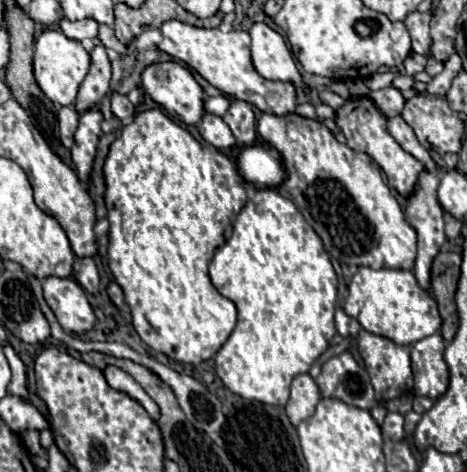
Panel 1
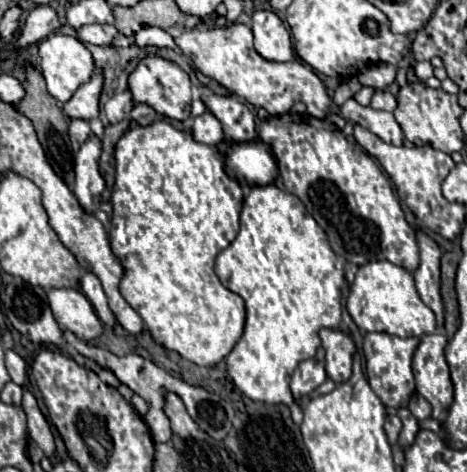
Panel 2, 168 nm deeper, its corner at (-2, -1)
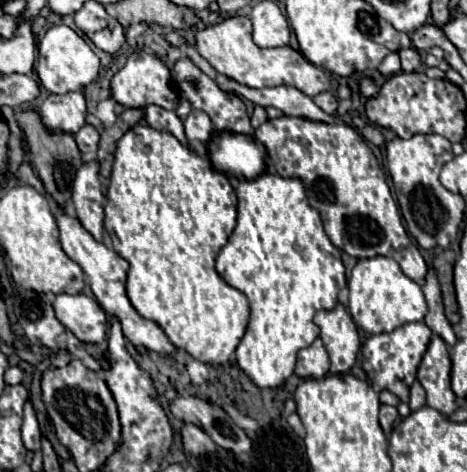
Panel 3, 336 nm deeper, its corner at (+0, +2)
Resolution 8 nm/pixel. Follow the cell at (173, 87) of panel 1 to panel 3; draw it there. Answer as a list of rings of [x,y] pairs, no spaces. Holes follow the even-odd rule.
[[[146,52],[130,54],[124,68],[114,74],[110,86],[112,86],[112,98],[120,102],[124,108],[144,108],[148,104],[156,104],[166,110],[178,108],[178,94],[172,86],[172,74],[168,66],[154,54],[146,54]]]

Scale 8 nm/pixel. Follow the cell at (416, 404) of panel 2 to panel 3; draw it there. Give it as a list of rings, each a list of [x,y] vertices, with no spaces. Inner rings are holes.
[[[416,380],[416,384],[412,384],[412,388],[410,388],[410,402],[408,402],[408,406],[410,406],[412,412],[416,412],[416,410],[420,410],[424,404],[426,404],[426,392],[424,392],[424,388],[420,386],[420,382]]]

